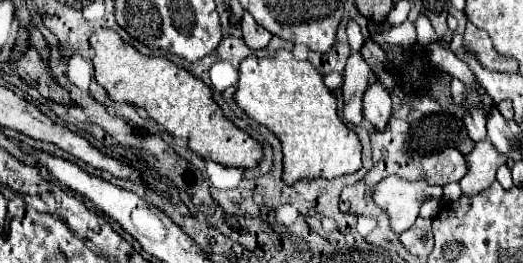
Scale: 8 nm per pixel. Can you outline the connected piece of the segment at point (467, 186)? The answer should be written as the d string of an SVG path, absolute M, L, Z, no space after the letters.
M489 141L475 143L473 151L465 155L465 161L467 161L467 173L459 181L463 195L477 195L489 189L491 183L495 181L495 171L503 163L507 163L507 159L503 159L503 155L499 155Z

